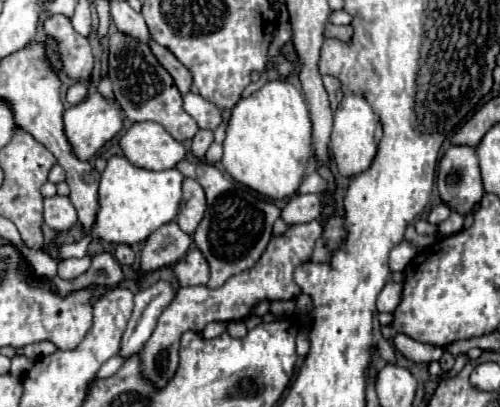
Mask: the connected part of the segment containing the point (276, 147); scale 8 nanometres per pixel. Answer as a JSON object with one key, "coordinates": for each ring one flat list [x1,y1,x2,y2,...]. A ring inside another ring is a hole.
{"coordinates":[[271,80,261,90,257,90,249,98,239,100,233,106,227,138,223,142,221,164,235,182,249,186,251,190,259,192,261,196,267,196,271,200,291,198,297,194,297,190,305,178,307,164,313,156,311,140,313,140,311,118,309,118,309,110,305,106,299,90,287,80]]}

